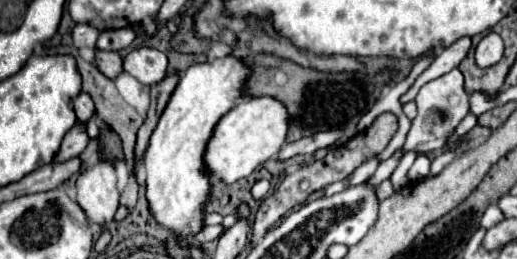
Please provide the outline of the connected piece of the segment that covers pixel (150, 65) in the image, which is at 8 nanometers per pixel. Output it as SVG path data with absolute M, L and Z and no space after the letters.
M151 47L133 49L123 57L123 69L143 85L155 85L165 79L167 63L167 55Z

